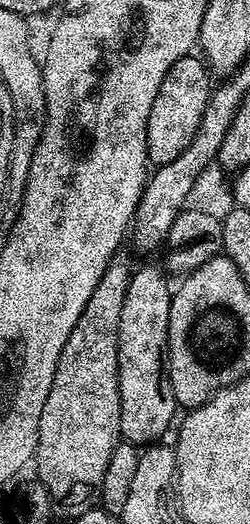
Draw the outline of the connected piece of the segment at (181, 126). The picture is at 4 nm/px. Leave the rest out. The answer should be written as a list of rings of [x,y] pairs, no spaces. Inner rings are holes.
[[[190,53],[179,61],[175,61],[175,65],[171,65],[171,69],[167,69],[167,77],[163,77],[163,81],[159,85],[159,93],[155,93],[155,105],[151,105],[151,117],[147,121],[147,149],[150,164],[160,165],[175,161],[175,157],[179,157],[179,153],[183,153],[183,149],[187,149],[187,145],[191,145],[191,141],[195,137],[195,129],[199,129],[203,109],[209,100],[211,71],[200,58],[197,60],[195,56],[196,54]]]

